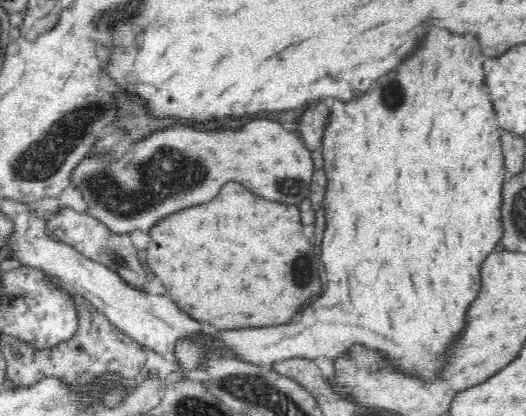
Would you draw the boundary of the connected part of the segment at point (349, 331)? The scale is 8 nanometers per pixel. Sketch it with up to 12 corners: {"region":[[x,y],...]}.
{"region":[[475,35],[423,39],[321,135],[327,289],[217,331],[433,379],[502,234]]}

